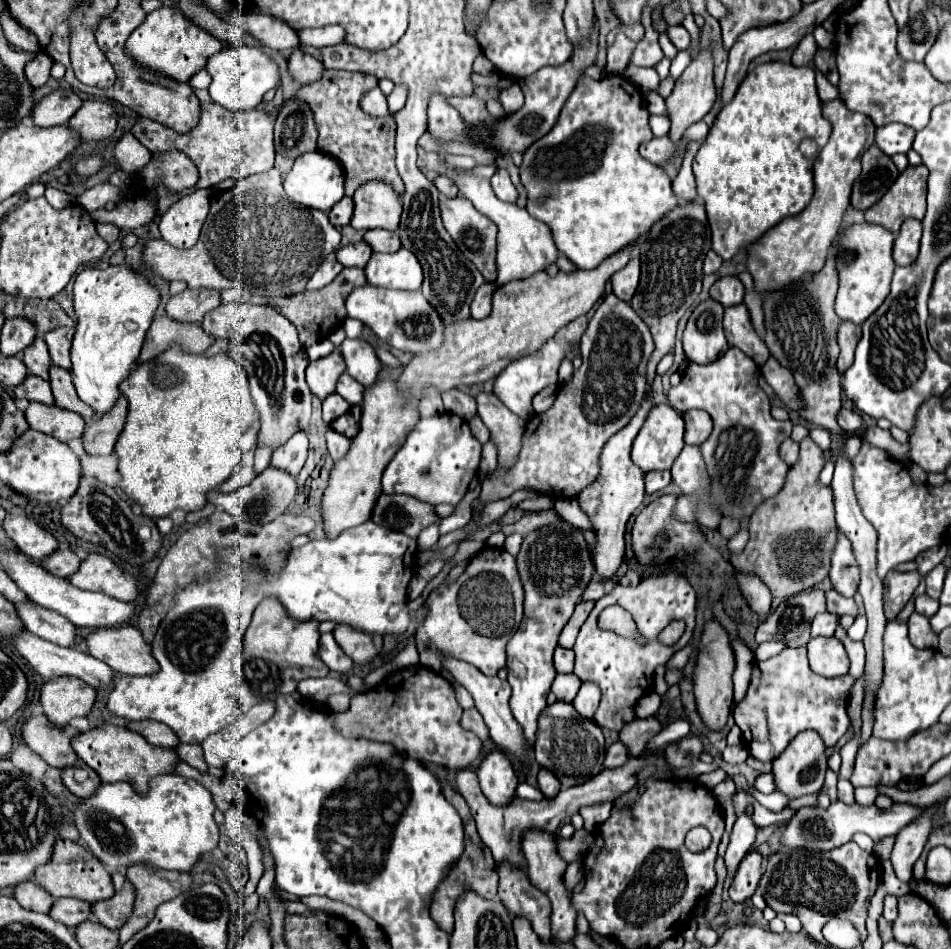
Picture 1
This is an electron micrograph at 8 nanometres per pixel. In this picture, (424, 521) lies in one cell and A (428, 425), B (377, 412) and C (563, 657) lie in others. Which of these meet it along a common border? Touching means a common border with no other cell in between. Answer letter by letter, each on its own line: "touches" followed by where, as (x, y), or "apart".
A: touches (405, 495)
B: touches (373, 506)
C: apart

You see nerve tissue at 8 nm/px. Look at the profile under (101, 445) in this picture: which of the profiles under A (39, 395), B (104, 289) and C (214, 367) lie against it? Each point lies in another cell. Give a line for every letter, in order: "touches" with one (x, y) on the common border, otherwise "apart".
A: apart
B: touches (110, 409)
C: touches (124, 423)

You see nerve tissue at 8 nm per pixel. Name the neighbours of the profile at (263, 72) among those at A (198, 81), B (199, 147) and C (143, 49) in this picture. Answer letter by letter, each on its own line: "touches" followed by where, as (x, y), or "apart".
A: touches (209, 75)
B: touches (233, 111)
C: touches (212, 55)

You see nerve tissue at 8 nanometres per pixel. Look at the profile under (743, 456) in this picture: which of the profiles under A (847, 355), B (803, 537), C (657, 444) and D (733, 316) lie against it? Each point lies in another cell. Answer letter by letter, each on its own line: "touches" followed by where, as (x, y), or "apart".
A: apart
B: touches (774, 495)
C: touches (673, 407)
D: touches (746, 354)

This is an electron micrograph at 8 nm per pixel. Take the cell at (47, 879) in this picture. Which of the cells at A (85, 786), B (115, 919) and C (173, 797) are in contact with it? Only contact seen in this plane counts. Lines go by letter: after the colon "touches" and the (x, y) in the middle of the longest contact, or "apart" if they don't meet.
A: apart
B: touches (113, 890)
C: touches (95, 856)

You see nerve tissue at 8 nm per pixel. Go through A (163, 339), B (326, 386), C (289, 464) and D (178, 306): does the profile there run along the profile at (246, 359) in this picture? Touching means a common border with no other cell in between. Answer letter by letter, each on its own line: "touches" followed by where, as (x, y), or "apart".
A: touches (205, 332)
B: touches (306, 381)
C: touches (289, 438)
D: touches (209, 311)

